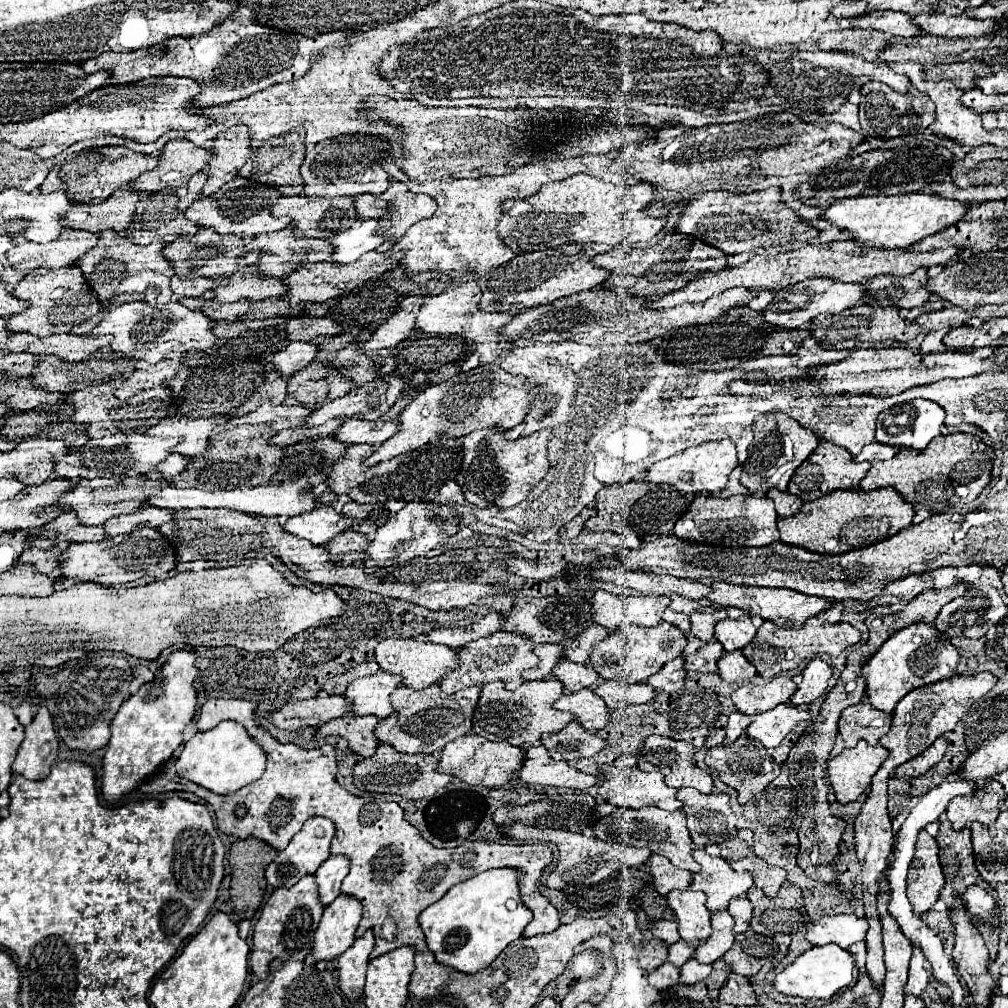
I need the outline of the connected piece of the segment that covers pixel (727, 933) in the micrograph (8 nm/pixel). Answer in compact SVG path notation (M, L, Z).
M717 911L711 915L713 933L707 941L697 947L695 959L699 963L713 963L715 959L723 957L723 953L733 945L733 917L727 911Z

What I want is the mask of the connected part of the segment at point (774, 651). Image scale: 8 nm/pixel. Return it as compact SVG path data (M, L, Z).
M813 617L813 619L805 621L803 627L789 629L789 627L773 625L773 621L765 621L759 627L753 641L743 649L743 655L757 669L757 673L763 679L773 679L775 675L795 669L803 661L809 661L821 653L837 657L843 649L859 643L859 639L861 639L861 633L855 627L851 627L849 623L823 623L817 617Z

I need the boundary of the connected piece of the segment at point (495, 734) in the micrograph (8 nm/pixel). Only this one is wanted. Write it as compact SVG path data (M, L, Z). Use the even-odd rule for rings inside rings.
M543 679L543 681L525 681L519 689L507 691L501 681L485 683L479 693L479 701L473 713L473 727L475 735L481 735L489 741L507 741L515 747L531 747L535 741L541 739L543 733L557 733L567 723L573 721L571 713L553 709L553 701L563 695L563 685L557 679Z

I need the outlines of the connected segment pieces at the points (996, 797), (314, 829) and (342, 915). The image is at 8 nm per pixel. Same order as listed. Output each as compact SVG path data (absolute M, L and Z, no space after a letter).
M985 781L973 797L953 797L947 805L947 819L953 823L953 829L959 831L969 827L973 821L991 825L997 815L1005 809L1005 791L999 781Z
M311 817L311 819L307 819L303 829L291 839L287 849L277 853L275 861L265 869L267 883L273 889L293 887L301 877L313 875L317 871L317 867L329 857L329 843L333 839L333 833L335 833L335 827L333 827L331 819L325 819L325 817Z
M339 895L329 907L325 907L313 941L315 961L331 961L345 953L355 941L359 921L361 903L353 897Z

